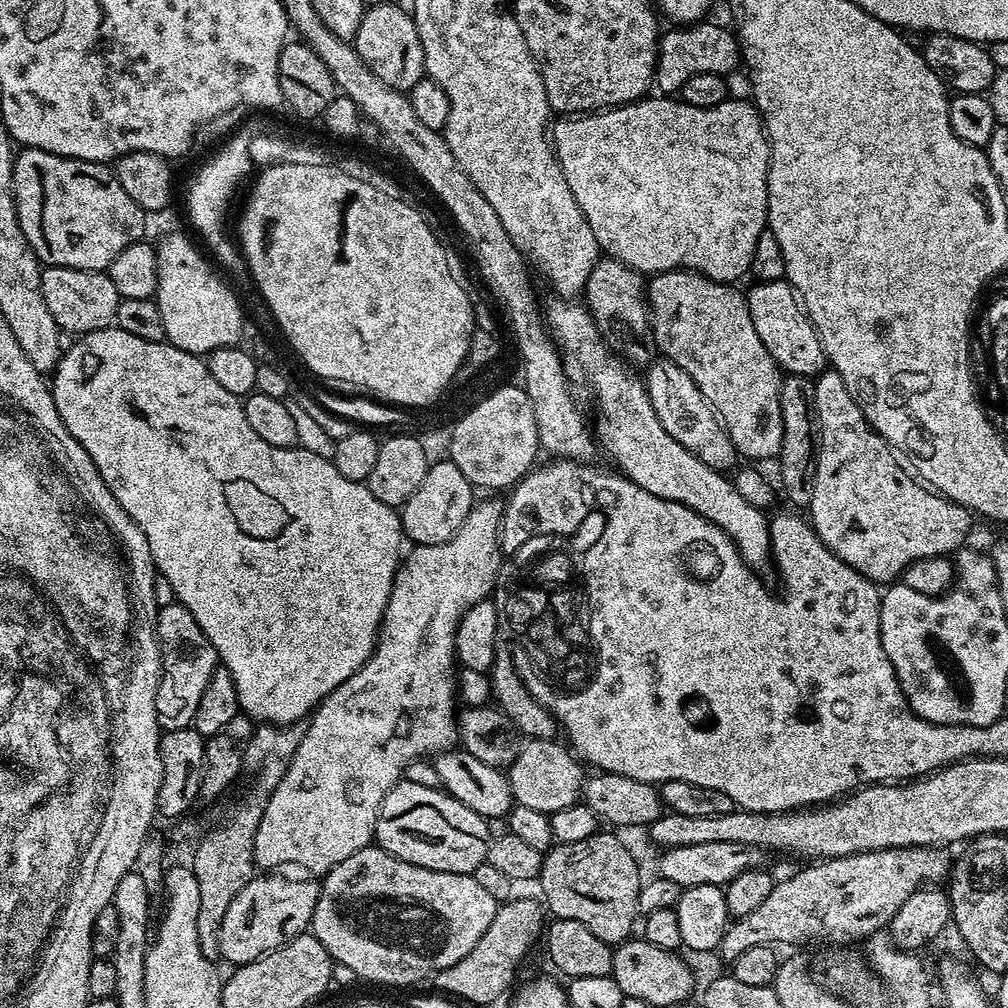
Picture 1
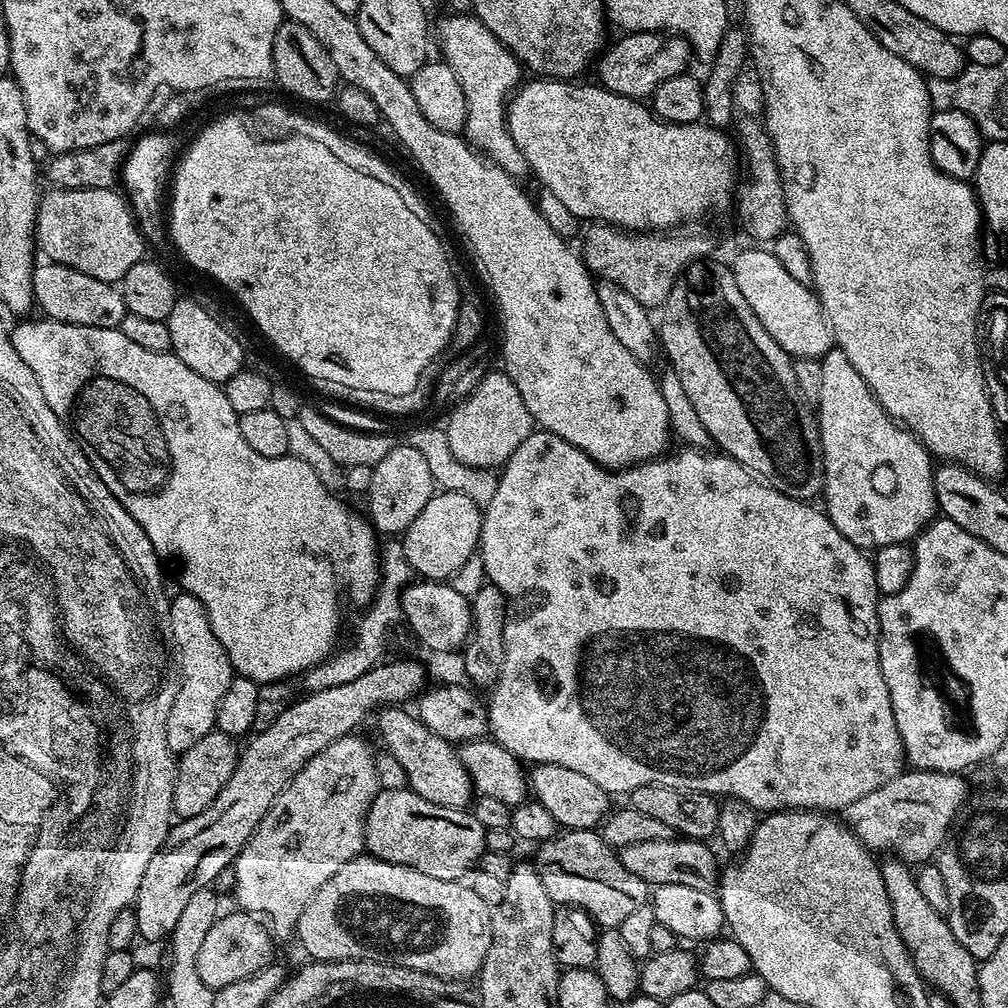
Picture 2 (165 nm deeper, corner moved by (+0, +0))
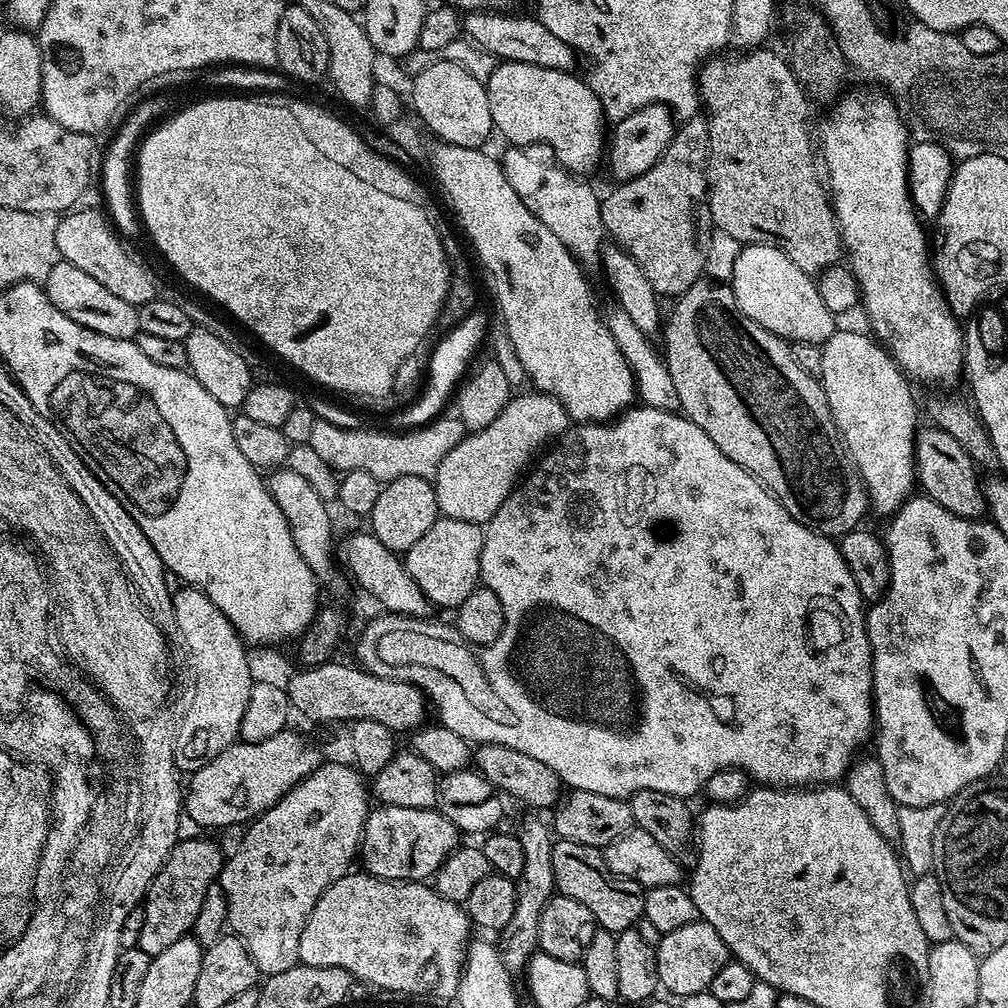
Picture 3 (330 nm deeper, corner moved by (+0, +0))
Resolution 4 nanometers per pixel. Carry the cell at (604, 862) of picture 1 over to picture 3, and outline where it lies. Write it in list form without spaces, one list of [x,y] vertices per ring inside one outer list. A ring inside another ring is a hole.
[[[557,839],[552,846],[552,865],[559,895],[582,902],[603,931],[624,932],[643,917],[645,889],[638,882],[615,876],[606,866],[601,849]]]

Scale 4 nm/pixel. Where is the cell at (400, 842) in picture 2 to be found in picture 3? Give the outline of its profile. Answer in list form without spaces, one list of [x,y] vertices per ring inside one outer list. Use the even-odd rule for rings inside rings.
[[[376,806],[369,811],[368,820],[364,823],[364,838],[362,841],[363,871],[383,880],[414,880],[427,881],[435,877],[436,871],[446,862],[451,852],[456,851],[461,843],[462,833],[436,808],[411,808],[410,806]]]

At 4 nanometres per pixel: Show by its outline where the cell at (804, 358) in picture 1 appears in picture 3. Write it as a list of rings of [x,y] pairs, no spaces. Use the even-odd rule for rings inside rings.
[[[749,244],[741,247],[734,262],[730,287],[742,314],[785,342],[810,342],[822,346],[838,331],[837,317],[826,310],[826,302],[822,302],[822,294],[818,294],[815,279],[798,270],[798,266],[774,246]]]

